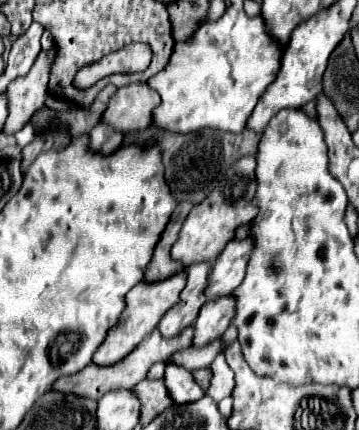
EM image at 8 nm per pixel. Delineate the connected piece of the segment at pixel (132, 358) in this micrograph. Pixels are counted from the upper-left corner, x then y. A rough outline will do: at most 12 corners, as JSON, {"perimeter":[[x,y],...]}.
{"perimeter":[[193,325],[173,339],[159,329],[115,365],[87,365],[53,391],[99,399],[133,389],[153,363],[193,345]]}

